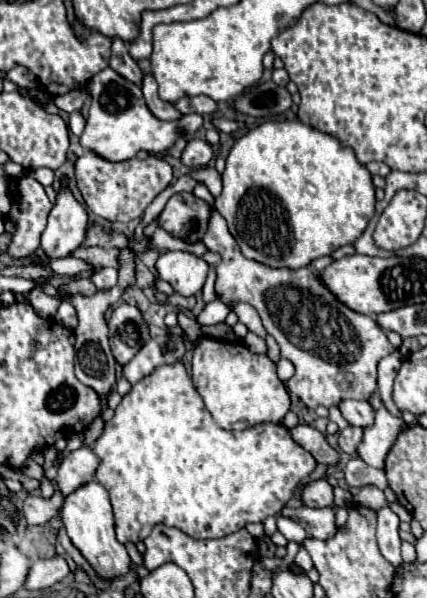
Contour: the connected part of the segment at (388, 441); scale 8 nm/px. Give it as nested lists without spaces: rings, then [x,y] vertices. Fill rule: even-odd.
[[[370,395],[368,403],[372,405],[376,417],[374,417],[374,425],[364,429],[364,437],[358,445],[358,455],[364,463],[376,469],[384,469],[386,453],[396,441],[396,435],[406,427],[406,423],[400,417],[392,415],[382,405],[382,399],[378,395]]]

